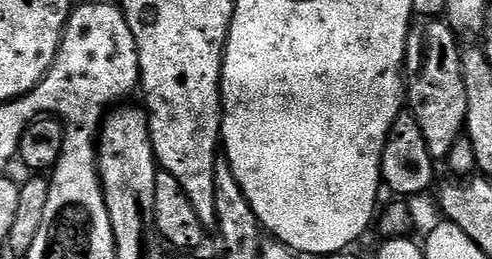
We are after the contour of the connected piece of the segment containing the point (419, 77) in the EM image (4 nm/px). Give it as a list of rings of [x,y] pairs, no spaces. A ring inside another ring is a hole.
[[[426,17],[416,19],[408,30],[404,52],[404,80],[406,82],[406,109],[414,115],[422,135],[426,138],[432,160],[440,163],[450,155],[450,147],[465,136],[466,83],[462,83],[462,48],[457,34],[447,20]]]

